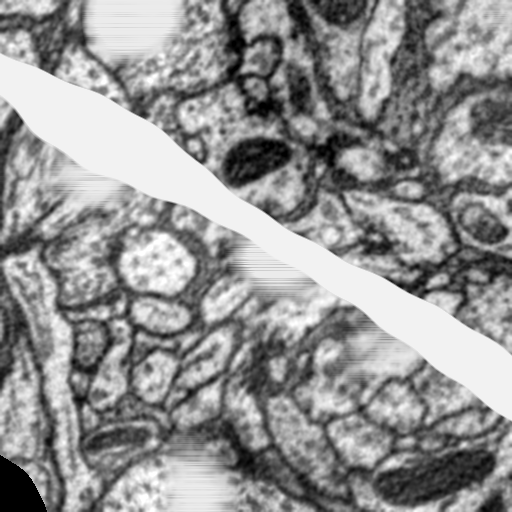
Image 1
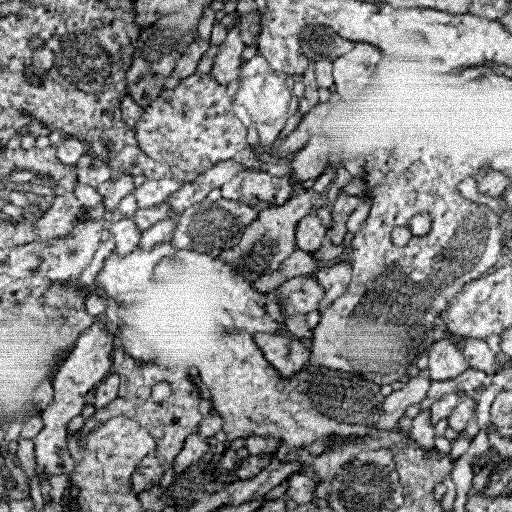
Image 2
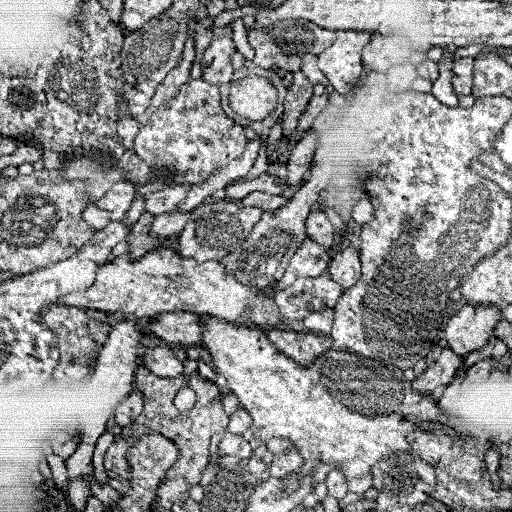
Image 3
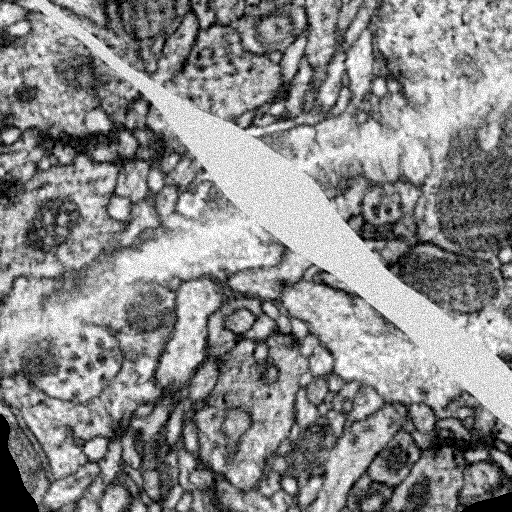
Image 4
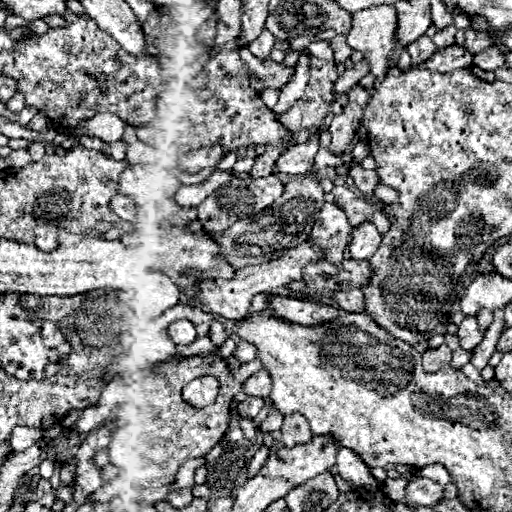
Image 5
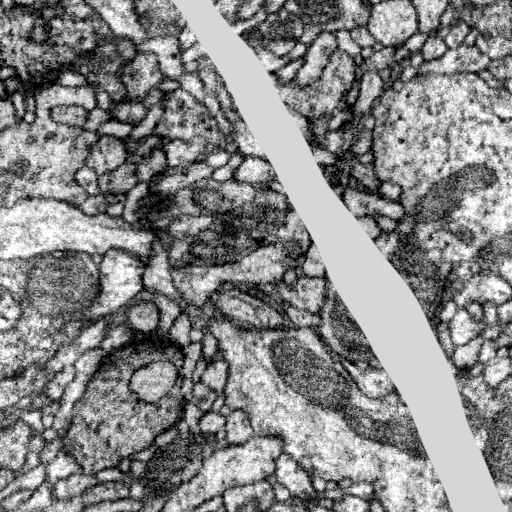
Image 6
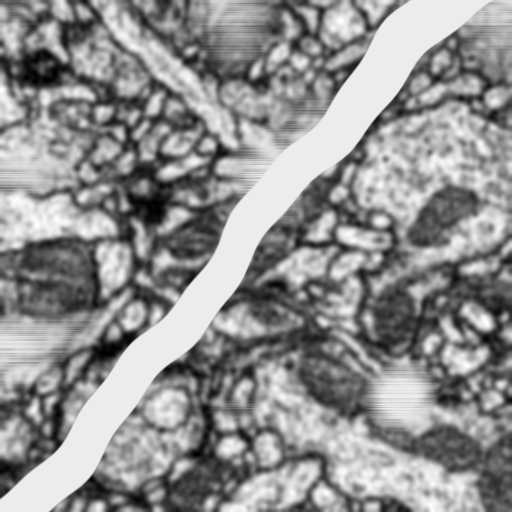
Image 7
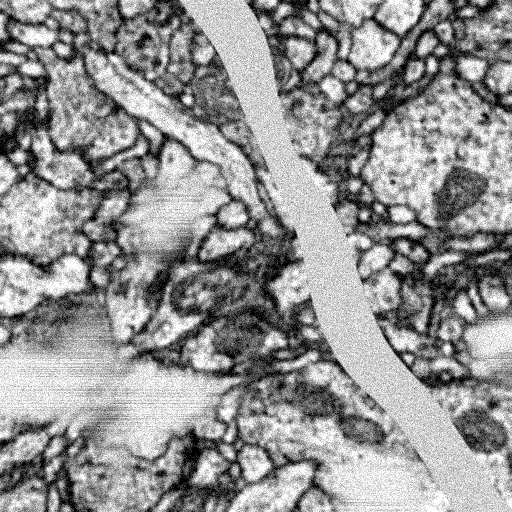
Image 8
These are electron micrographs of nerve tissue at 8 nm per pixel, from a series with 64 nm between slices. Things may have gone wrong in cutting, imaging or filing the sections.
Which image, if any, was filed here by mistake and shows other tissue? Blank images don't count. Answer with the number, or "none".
1

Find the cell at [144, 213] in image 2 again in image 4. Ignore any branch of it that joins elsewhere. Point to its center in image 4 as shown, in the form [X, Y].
[191, 203]

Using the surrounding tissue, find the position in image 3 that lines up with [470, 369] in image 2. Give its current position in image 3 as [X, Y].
[488, 346]

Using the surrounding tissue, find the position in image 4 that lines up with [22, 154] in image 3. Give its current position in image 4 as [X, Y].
[36, 152]

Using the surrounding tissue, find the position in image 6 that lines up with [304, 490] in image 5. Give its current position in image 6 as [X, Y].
[241, 494]

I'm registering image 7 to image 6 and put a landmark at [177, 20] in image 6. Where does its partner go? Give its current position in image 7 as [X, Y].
[169, 22]

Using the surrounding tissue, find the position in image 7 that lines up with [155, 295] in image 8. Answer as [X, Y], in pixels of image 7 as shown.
[148, 239]

